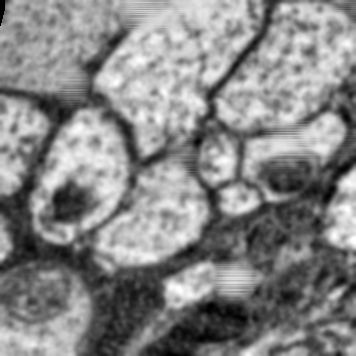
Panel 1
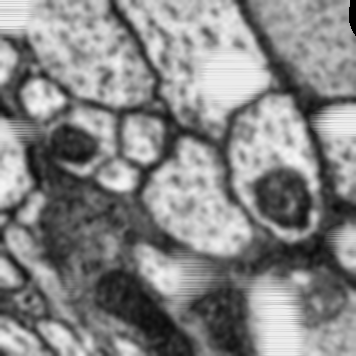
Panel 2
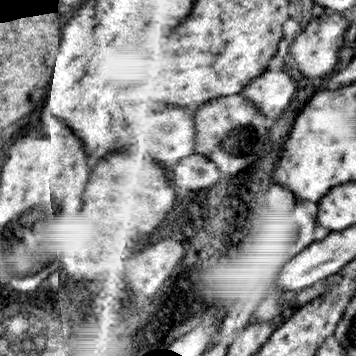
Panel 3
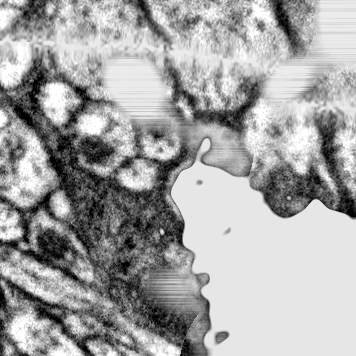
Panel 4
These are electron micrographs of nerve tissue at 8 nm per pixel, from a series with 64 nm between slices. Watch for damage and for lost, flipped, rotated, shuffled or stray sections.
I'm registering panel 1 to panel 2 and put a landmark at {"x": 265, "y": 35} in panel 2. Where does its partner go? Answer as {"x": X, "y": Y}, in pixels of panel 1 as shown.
{"x": 113, "y": 39}

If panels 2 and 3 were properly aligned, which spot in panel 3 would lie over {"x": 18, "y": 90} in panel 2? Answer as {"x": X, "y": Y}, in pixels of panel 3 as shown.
{"x": 291, "y": 85}

